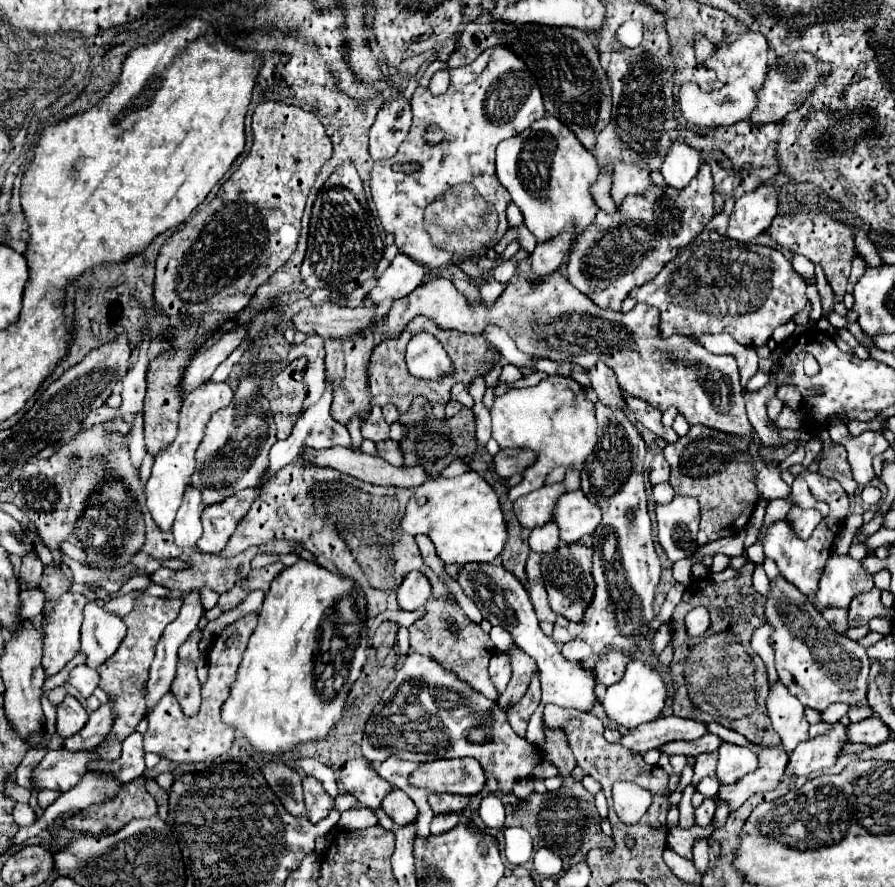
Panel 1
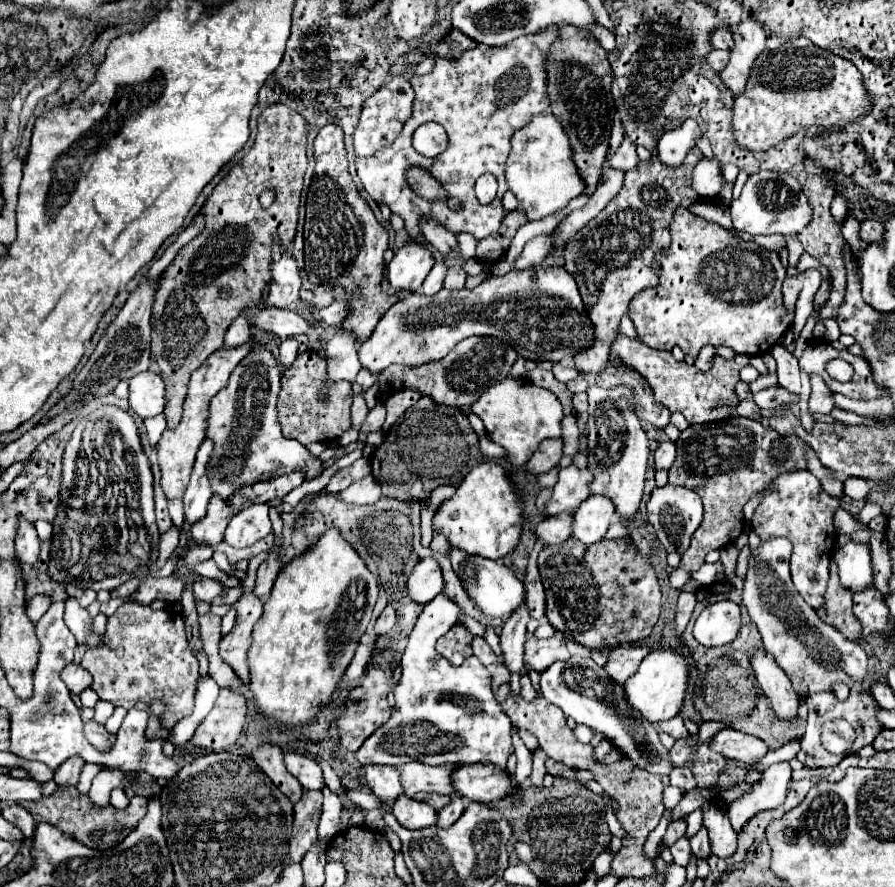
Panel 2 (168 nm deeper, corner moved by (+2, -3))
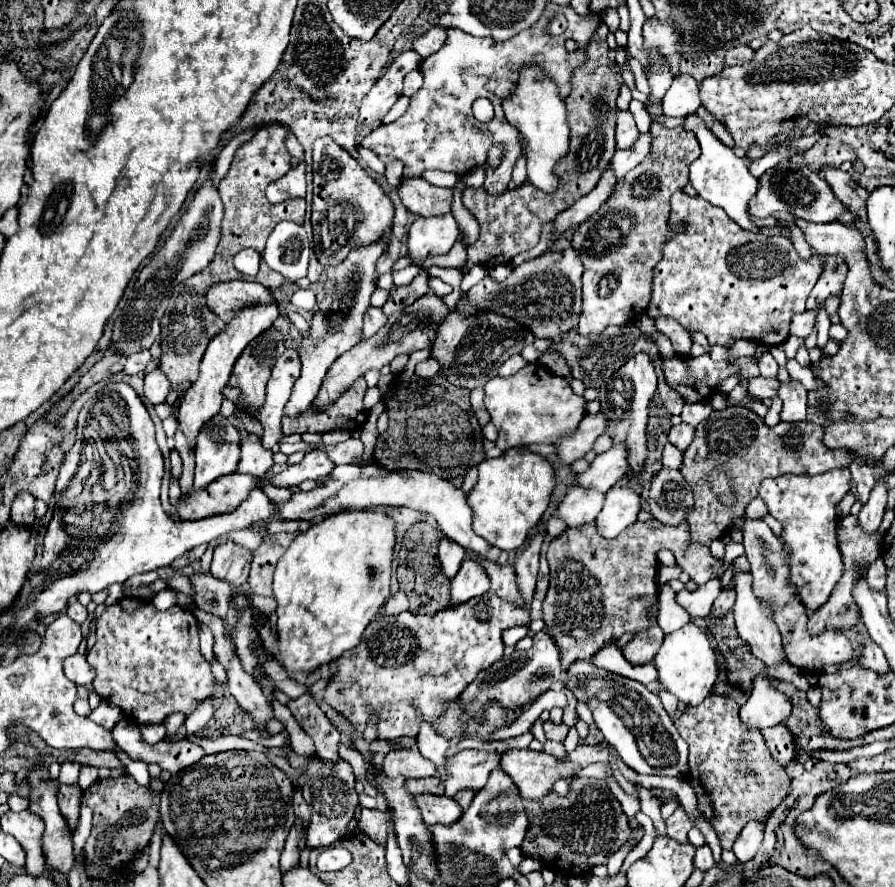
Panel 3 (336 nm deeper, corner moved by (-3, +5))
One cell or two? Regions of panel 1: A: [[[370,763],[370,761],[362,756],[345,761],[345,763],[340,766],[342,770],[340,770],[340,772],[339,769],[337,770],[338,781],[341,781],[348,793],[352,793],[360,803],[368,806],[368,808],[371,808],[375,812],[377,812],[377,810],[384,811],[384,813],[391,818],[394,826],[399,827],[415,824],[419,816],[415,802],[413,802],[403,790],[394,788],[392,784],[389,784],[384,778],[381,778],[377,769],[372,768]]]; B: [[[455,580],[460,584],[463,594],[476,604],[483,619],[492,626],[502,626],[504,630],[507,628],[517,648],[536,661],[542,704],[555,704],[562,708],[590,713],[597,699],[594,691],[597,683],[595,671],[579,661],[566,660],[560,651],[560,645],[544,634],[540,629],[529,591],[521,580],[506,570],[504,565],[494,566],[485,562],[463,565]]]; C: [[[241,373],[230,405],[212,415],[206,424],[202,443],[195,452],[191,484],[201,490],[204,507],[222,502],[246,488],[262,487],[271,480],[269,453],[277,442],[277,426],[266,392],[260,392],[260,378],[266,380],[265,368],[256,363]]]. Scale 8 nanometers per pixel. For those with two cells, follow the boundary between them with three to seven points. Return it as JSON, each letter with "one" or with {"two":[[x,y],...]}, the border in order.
{"A":{"two":[[394,788],[382,800],[380,809]]},"B":"one","C":"one"}

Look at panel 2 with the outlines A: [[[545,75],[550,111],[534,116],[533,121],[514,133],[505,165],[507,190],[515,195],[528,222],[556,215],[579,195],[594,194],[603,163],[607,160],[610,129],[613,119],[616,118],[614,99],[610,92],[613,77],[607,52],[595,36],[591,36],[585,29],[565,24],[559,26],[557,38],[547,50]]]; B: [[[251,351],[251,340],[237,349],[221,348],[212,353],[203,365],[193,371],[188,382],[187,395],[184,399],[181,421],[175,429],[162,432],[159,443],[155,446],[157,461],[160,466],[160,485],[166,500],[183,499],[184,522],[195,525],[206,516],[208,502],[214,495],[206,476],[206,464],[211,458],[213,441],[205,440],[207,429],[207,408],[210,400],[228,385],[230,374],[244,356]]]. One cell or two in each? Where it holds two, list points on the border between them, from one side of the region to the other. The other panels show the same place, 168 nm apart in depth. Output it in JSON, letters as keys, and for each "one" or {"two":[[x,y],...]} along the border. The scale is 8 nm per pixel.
{"A":{"two":[[551,111],[551,114],[567,134],[573,162],[586,184],[585,192]]},"B":{"two":[[204,439],[195,455],[189,479],[182,495],[183,498]]}}

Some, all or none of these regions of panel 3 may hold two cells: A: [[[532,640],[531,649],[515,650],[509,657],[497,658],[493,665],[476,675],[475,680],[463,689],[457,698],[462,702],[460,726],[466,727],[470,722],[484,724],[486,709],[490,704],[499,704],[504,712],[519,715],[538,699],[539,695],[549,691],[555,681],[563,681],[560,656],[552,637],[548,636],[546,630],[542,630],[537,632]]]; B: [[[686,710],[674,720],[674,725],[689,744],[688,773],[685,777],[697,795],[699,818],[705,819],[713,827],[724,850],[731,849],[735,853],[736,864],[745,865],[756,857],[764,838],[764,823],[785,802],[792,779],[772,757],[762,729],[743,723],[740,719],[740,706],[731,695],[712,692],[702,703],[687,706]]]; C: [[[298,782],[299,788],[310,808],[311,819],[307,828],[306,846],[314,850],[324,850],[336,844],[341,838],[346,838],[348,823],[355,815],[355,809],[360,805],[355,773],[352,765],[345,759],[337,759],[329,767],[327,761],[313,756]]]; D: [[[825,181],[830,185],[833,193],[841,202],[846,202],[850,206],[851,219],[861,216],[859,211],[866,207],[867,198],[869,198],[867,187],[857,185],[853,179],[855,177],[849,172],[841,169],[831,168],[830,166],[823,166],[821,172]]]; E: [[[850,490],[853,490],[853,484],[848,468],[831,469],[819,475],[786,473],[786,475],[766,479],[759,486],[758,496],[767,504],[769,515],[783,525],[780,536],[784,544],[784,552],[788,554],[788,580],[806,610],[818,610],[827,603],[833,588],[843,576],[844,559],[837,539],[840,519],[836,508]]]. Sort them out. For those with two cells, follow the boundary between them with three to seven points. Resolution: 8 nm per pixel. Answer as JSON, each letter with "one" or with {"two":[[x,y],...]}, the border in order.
{"A":"one","B":{"two":[[763,823],[752,820],[735,839],[731,847],[732,849]]},"C":"one","D":"one","E":"one"}

